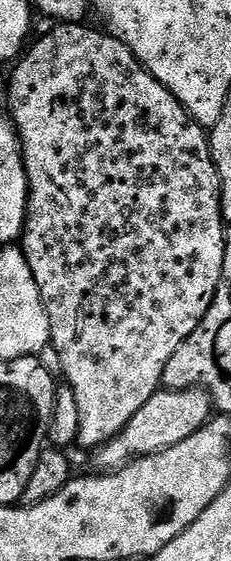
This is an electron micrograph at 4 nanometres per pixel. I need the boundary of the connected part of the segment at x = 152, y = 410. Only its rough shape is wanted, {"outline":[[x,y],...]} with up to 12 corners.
{"outline":[[205,389],[154,393],[108,443],[95,470],[114,473],[200,431]]}

